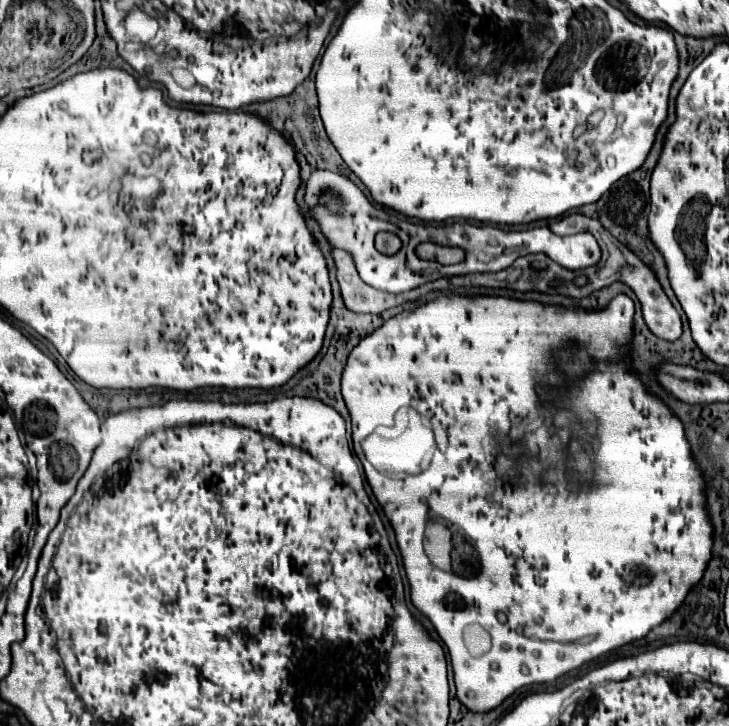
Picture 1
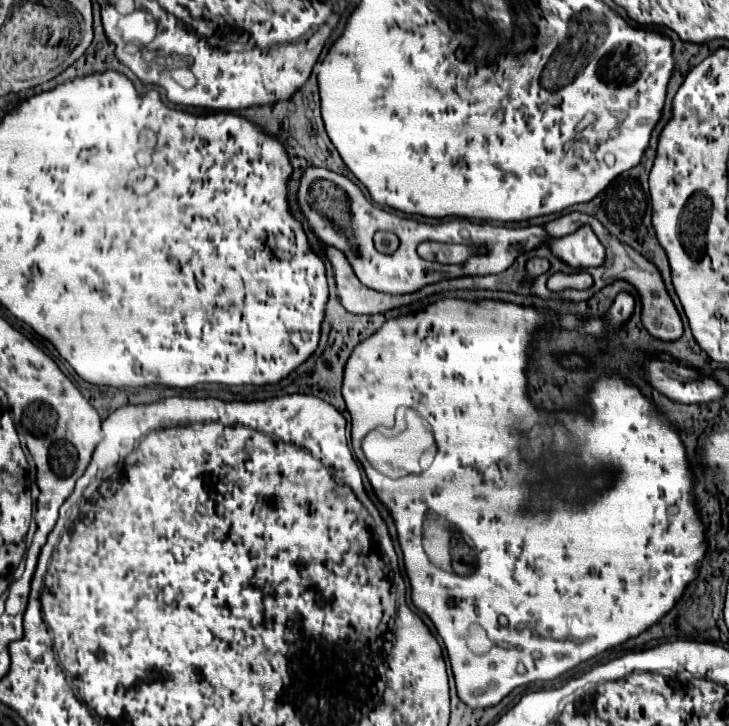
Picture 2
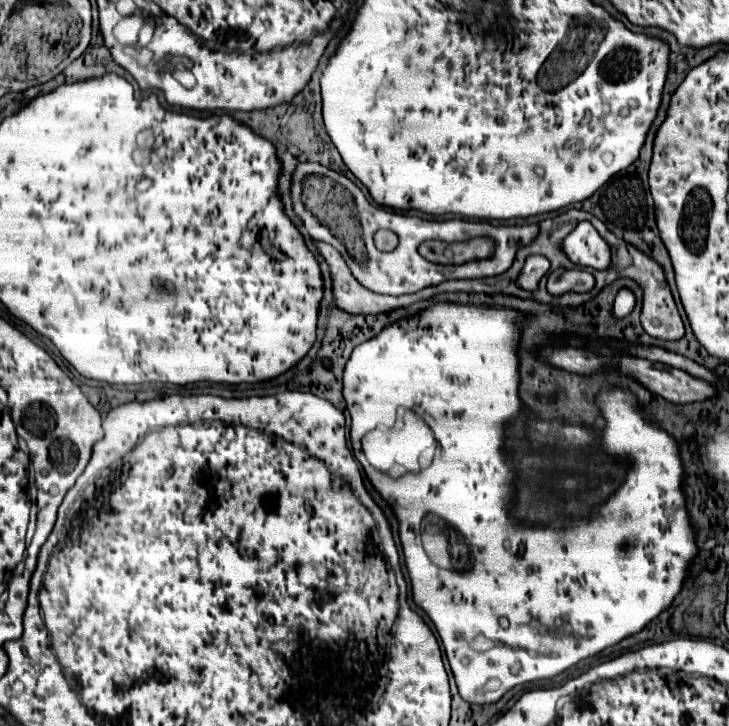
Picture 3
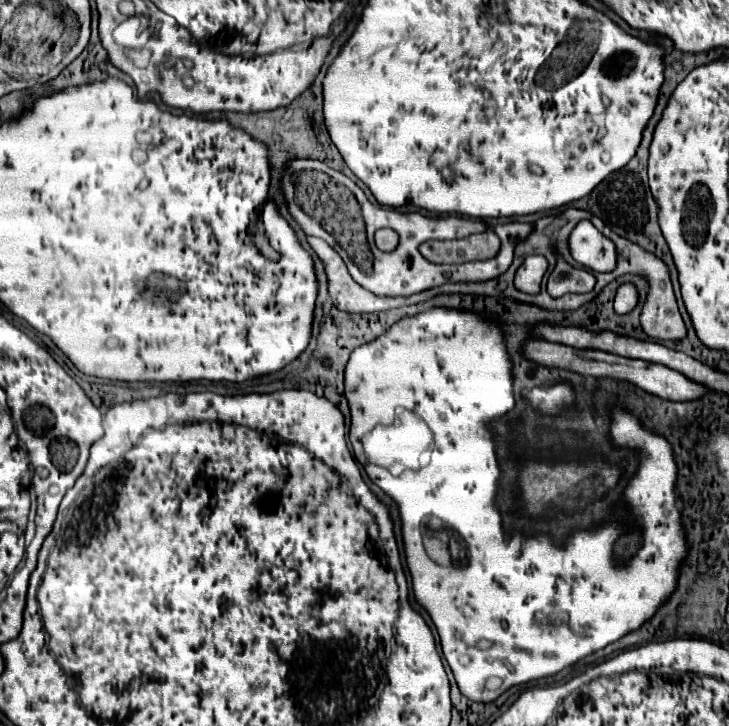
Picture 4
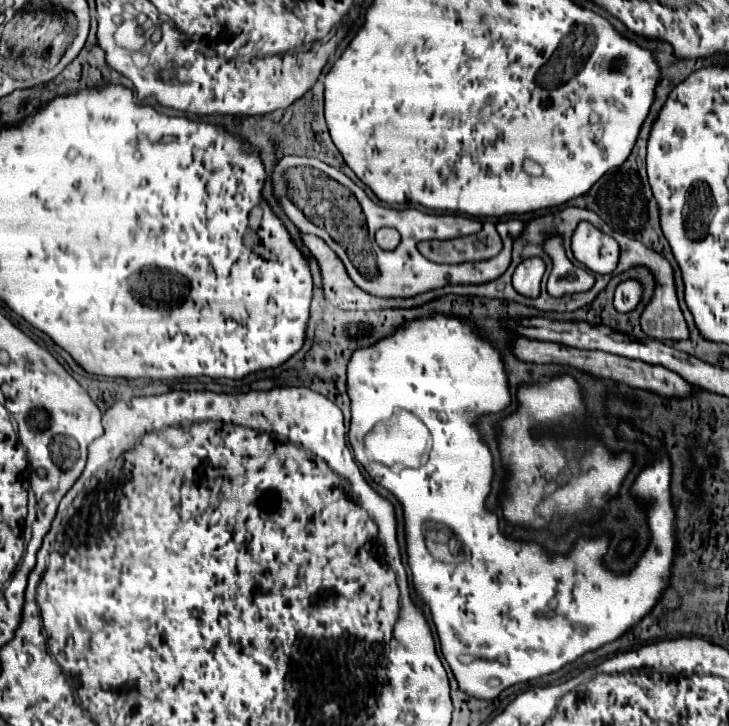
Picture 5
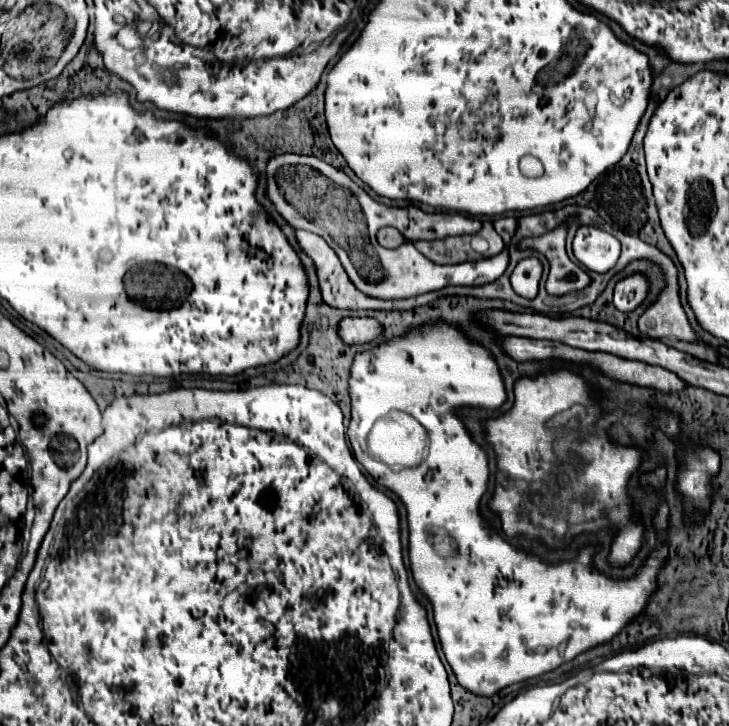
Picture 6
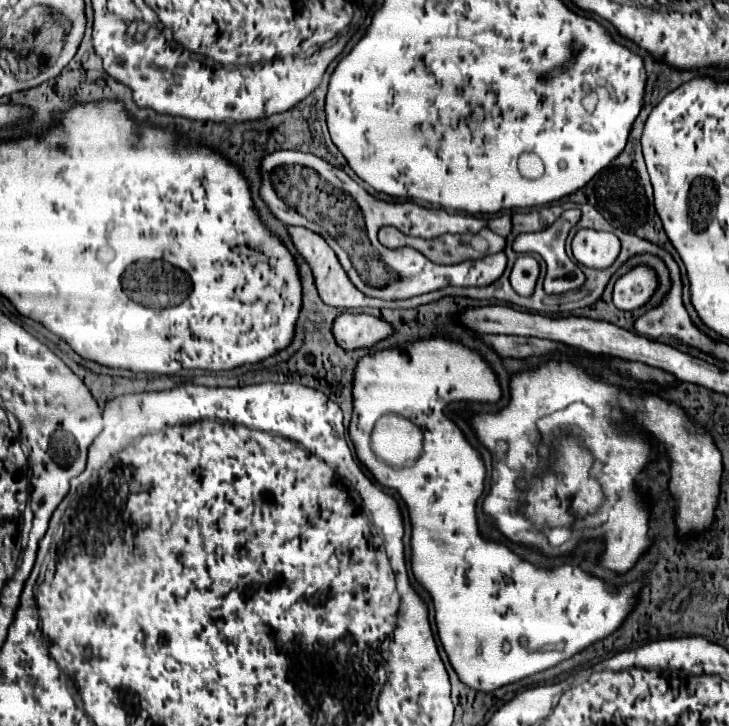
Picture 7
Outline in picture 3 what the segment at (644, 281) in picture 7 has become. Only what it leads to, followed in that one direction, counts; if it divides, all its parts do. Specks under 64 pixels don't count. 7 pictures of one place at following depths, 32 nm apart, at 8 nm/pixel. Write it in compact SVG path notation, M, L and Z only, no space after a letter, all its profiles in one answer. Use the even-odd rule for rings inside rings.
M620 288L620 292L616 294L614 299L614 308L612 308L614 310L614 316L618 316L618 318L626 316L626 314L632 312L634 306L636 306L634 292L630 288Z

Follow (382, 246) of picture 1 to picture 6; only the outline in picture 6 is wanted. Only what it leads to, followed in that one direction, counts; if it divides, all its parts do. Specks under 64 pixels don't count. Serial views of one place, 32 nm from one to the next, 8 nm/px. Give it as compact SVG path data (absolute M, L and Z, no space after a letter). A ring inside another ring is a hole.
M382 228L378 232L378 242L384 246L384 248L398 248L400 244L406 242L406 238L396 230L396 228Z

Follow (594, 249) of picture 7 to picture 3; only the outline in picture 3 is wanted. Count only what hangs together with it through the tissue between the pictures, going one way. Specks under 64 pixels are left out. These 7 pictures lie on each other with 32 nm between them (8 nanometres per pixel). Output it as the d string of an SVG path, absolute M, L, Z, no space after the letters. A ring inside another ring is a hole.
M580 222L564 240L568 258L584 268L590 268L590 222Z

